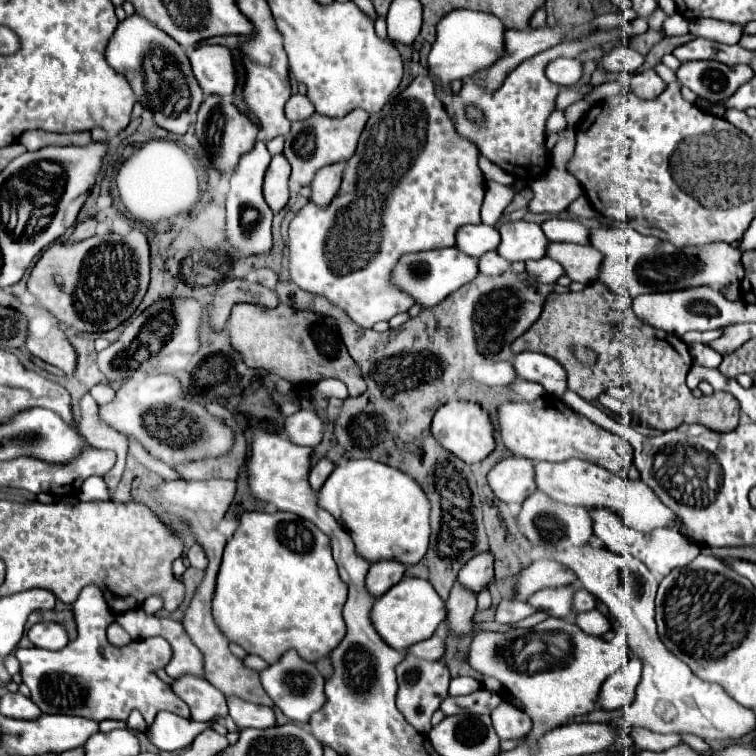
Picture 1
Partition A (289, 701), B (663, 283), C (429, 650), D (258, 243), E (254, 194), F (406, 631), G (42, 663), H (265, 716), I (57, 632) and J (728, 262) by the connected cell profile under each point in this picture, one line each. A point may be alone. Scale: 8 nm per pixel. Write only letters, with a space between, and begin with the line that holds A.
A
B J
C
D E
F
G
H
I

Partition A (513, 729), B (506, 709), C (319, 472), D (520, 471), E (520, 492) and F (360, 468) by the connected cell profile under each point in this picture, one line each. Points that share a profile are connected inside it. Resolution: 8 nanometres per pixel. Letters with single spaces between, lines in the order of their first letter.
A B
C
D E
F

